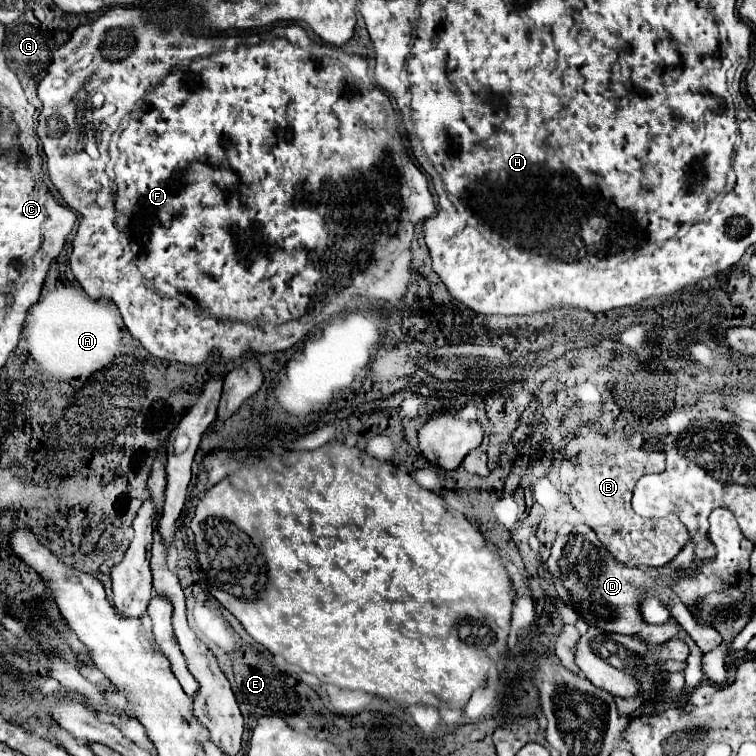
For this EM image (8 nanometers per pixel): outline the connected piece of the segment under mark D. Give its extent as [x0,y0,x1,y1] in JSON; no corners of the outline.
[548,525,696,643]

